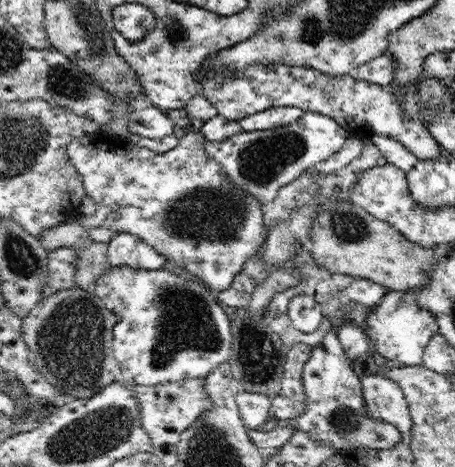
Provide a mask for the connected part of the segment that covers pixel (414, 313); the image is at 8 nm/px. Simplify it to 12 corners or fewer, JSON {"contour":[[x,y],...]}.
{"contour":[[418,290],[387,291],[367,314],[371,348],[423,364],[438,332]]}

